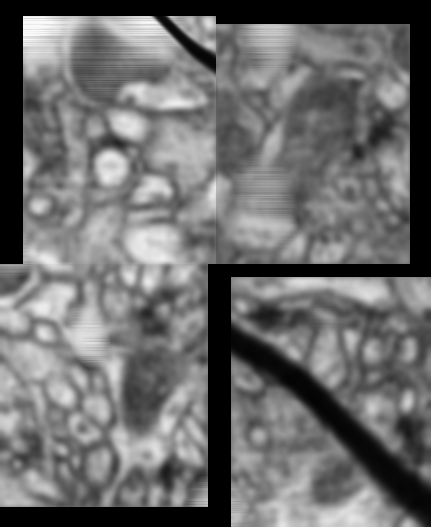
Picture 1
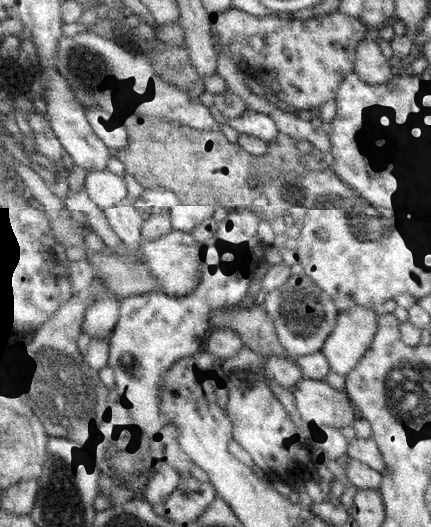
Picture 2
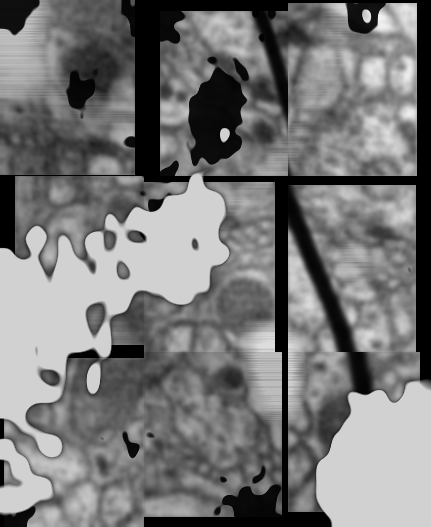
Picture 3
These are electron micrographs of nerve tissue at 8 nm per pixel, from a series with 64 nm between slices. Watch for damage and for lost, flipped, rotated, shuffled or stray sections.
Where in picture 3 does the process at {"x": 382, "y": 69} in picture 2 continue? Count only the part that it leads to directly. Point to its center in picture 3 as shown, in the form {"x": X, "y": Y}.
{"x": 320, "y": 88}

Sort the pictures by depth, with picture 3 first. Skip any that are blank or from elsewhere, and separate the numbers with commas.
3, 1, 2

